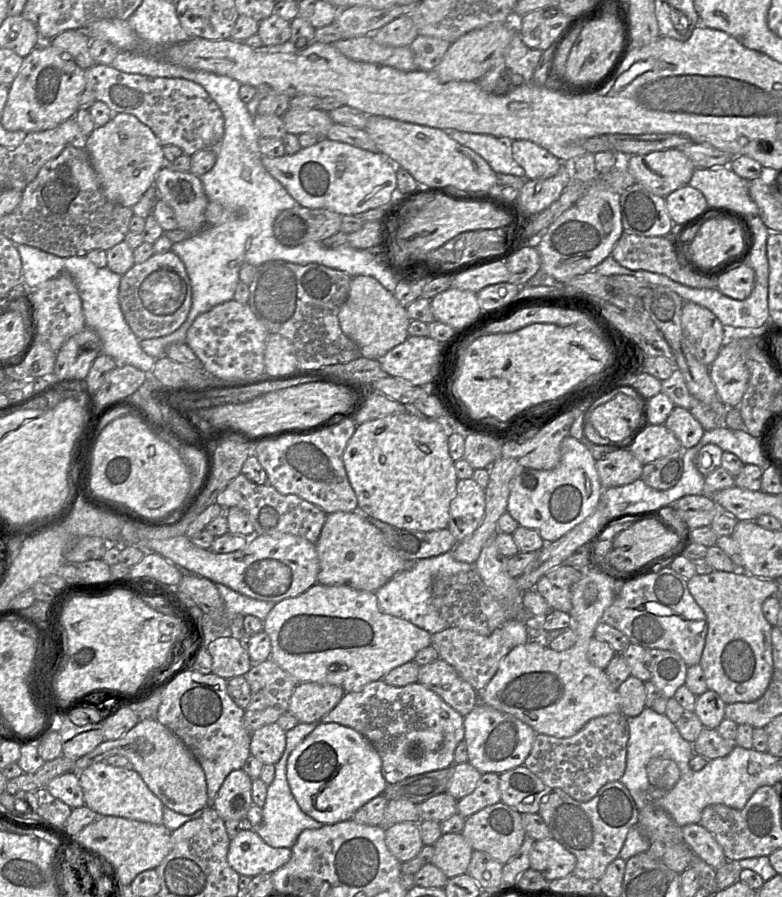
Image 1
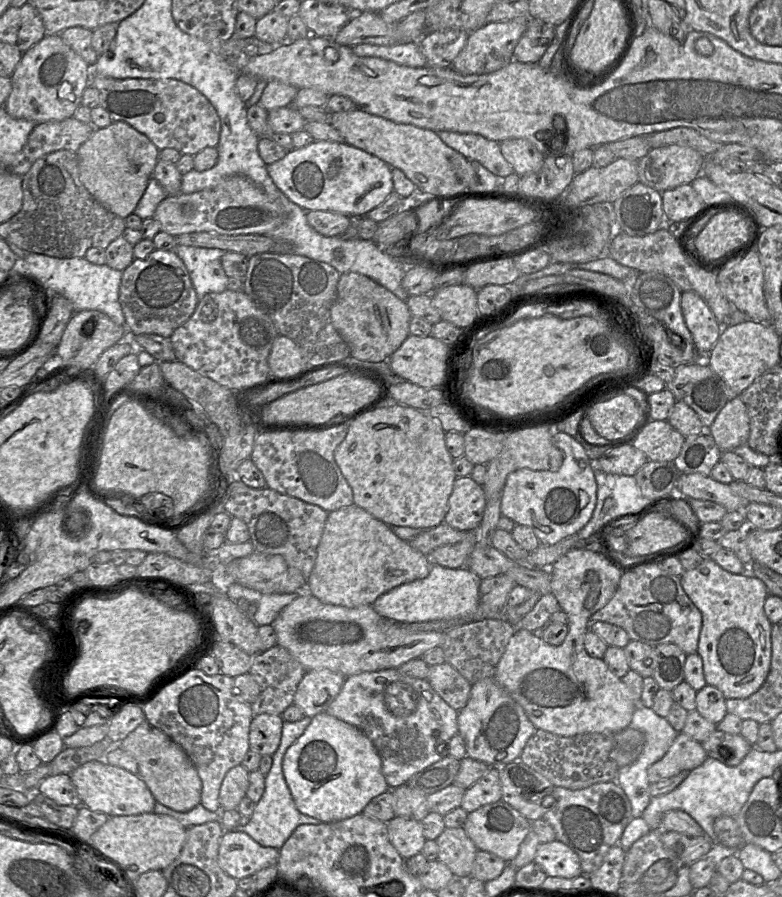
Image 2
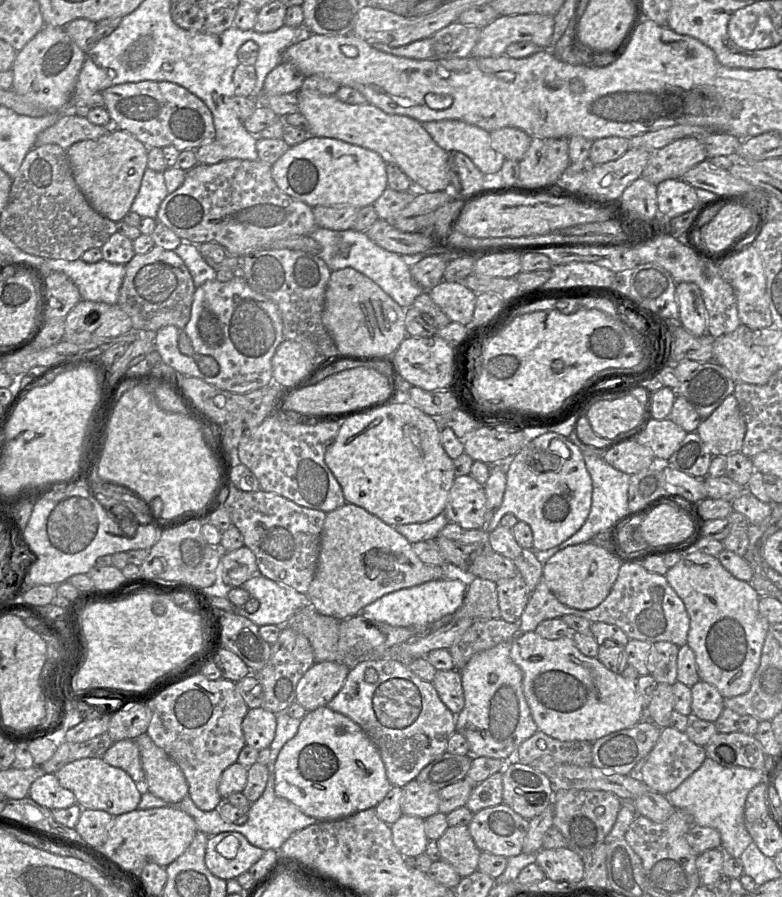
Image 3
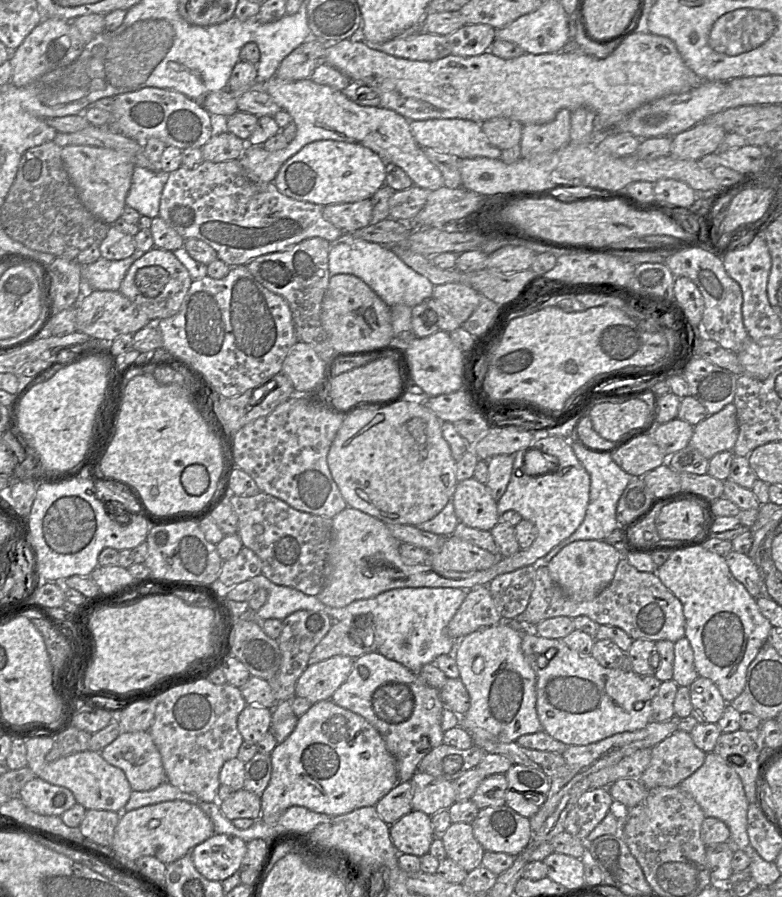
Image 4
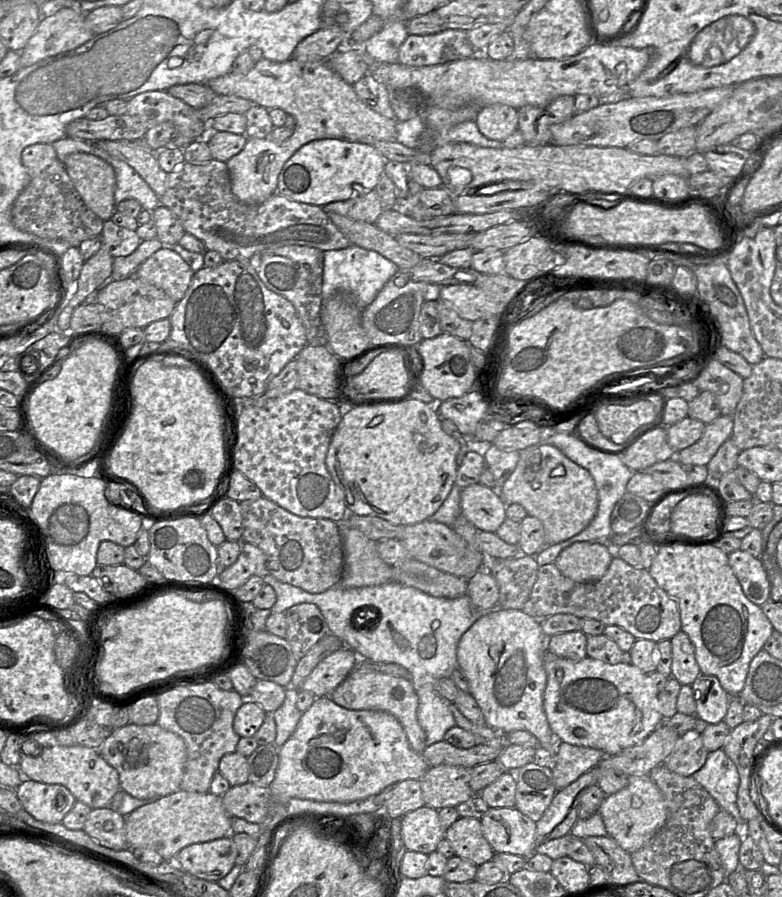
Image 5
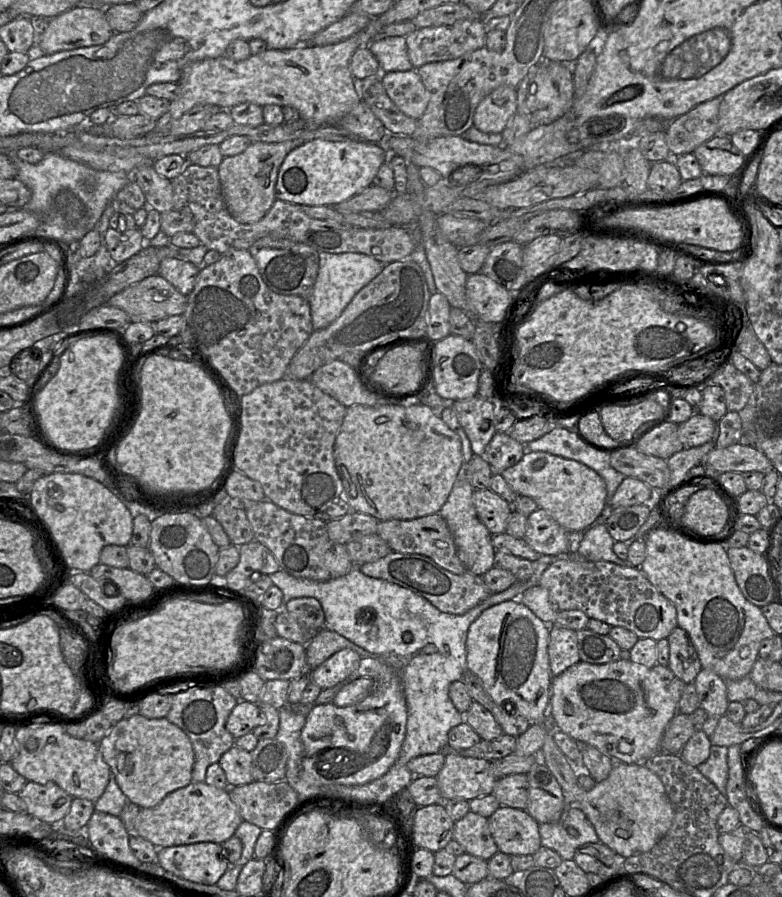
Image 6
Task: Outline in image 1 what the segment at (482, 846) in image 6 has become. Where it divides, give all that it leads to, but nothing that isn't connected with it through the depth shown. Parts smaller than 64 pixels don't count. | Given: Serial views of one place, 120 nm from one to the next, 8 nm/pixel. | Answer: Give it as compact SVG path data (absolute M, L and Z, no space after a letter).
M462 833L443 834L433 845L432 864L448 879L467 873L473 849Z

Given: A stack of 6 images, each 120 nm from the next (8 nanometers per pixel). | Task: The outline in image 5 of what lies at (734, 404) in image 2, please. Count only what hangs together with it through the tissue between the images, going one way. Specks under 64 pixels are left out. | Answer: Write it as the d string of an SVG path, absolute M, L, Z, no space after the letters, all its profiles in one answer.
M720 415L706 424L701 438L691 446L680 450L676 459L681 465L707 466L719 447L731 437L732 431L732 416Z

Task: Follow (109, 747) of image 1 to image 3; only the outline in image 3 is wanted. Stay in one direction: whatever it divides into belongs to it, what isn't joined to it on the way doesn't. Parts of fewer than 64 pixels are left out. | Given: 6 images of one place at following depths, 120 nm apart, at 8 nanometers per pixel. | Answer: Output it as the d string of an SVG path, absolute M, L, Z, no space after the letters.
M144 733L135 739L145 772L143 790L156 797L178 803L189 795L189 786L180 767Z

